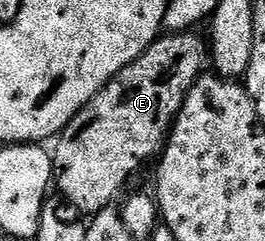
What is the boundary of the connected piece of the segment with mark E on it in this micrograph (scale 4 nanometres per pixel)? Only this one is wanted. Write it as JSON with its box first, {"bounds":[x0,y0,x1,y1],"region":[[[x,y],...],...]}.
{"bounds":[51,32,206,215],"region":[[[199,32],[168,33],[156,38],[156,42],[134,63],[125,67],[80,114],[68,124],[55,142],[56,154],[52,157],[51,172],[60,181],[60,193],[80,213],[95,215],[109,208],[116,196],[121,196],[120,188],[128,181],[131,173],[136,173],[140,165],[155,158],[163,150],[172,123],[180,114],[184,97],[192,89],[193,83],[202,76],[206,66],[206,41],[199,37]]]}

